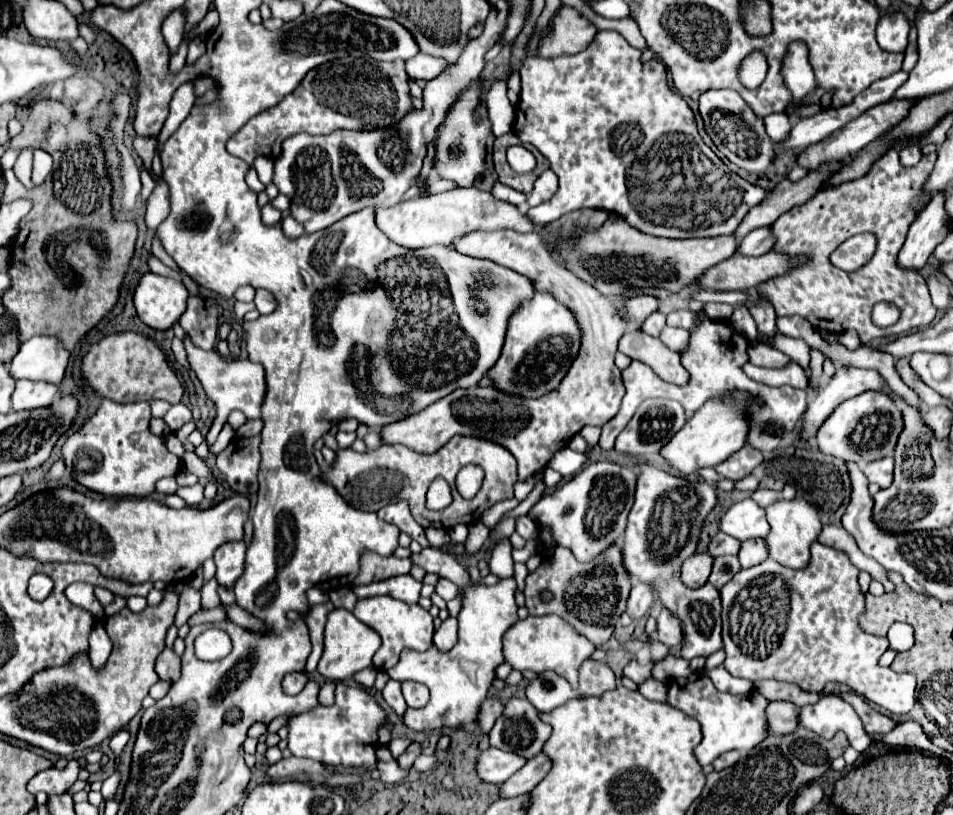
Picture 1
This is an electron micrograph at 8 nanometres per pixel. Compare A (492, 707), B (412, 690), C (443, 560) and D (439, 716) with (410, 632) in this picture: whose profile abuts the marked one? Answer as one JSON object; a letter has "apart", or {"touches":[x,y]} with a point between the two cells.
{"A":"apart","B":"apart","C":"apart","D":{"touches":[409,650]}}

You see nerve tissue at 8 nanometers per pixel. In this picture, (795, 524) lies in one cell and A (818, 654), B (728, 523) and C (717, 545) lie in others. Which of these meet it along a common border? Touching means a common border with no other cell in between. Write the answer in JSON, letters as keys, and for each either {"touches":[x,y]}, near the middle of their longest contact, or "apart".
{"A":{"touches":[792,567]},"B":{"touches":[768,522]},"C":"apart"}

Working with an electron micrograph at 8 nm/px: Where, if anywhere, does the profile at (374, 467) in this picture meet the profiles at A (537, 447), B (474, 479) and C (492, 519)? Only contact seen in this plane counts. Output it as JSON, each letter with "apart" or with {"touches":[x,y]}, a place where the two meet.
{"A":{"touches":[461,435]},"B":{"touches":[481,484]},"C":{"touches":[493,505]}}

